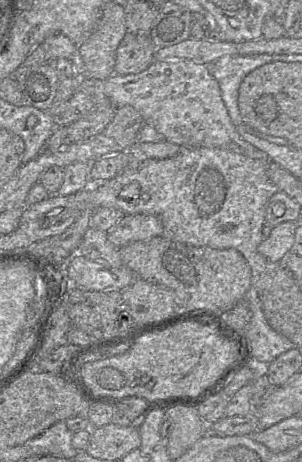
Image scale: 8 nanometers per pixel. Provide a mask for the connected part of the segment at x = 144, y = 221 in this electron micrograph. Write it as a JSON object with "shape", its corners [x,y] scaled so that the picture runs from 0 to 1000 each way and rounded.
{"shape":[[[500,463],[414,465],[371,496],[354,502],[358,519],[387,537],[430,526],[487,522],[536,511],[533,476]]]}

